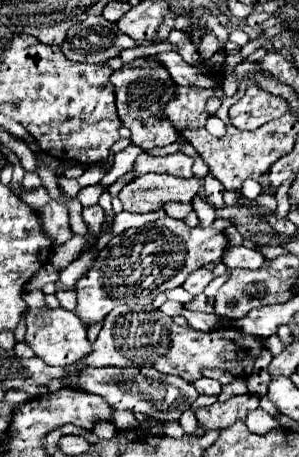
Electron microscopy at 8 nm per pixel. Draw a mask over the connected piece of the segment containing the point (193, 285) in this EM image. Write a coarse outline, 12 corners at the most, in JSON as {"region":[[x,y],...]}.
{"region":[[210,270],[192,272],[182,284],[192,296],[210,284],[214,278]]}

